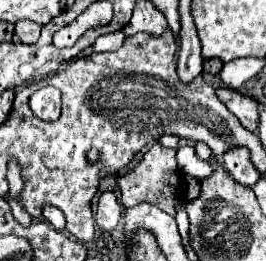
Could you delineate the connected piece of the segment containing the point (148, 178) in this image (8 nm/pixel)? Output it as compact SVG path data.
M153 144L151 150L145 152L143 160L117 182L121 188L121 202L125 208L133 208L139 202L149 202L149 204L161 208L163 212L175 216L173 204L177 200L177 194L181 194L179 188L183 184L183 174L175 162L175 148L163 148L159 144Z

